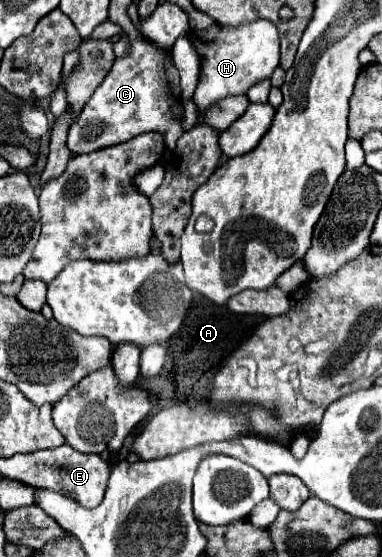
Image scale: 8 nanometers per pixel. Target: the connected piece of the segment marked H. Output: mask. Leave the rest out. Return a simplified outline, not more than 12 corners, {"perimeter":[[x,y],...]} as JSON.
{"perimeter":[[268,20],[192,30],[200,110],[248,92],[280,62]]}

